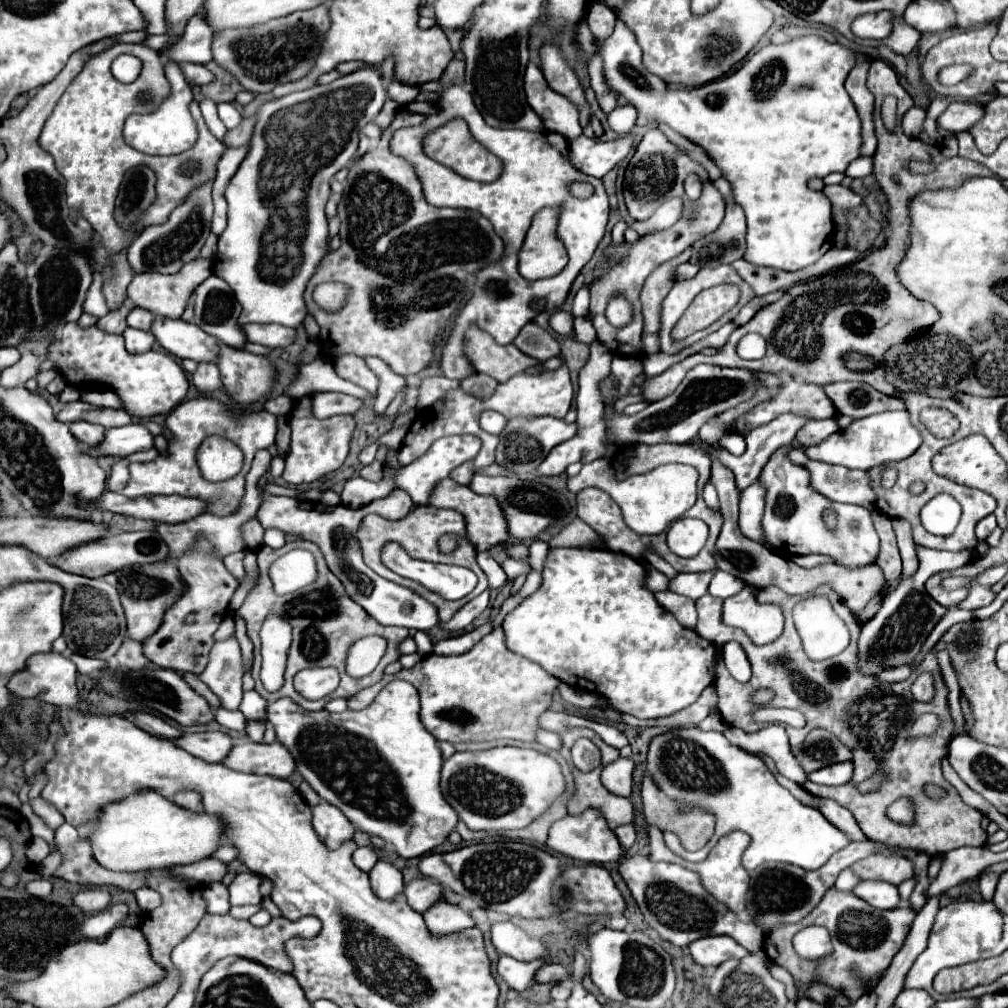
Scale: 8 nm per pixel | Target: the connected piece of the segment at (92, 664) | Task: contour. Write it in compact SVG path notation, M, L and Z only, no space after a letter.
M70 655L70 659L78 665L78 671L80 671L80 673L100 671L100 669L106 665L104 661L98 661L98 659L88 659L88 657L82 657L82 655Z

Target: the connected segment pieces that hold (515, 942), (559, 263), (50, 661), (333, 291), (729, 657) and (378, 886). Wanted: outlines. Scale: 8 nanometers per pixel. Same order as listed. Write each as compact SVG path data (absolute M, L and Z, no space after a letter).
M502 921L492 925L492 943L500 953L522 961L548 955L548 951L538 939L528 937L526 931L514 925L512 921Z
M546 207L536 213L520 251L520 275L524 279L544 279L558 275L566 263L566 249L556 235L560 207Z
M56 651L38 653L28 659L28 665L24 671L18 671L10 677L8 687L20 699L34 697L44 703L58 705L58 707L74 707L78 703L78 689L76 689L76 681L74 681L76 675L78 675L76 665L66 655L56 653Z
M324 283L314 289L314 301L324 311L338 311L346 305L346 287L342 283Z
M726 643L722 647L722 657L724 657L724 663L730 671L730 675L740 681L740 683L746 683L751 678L752 670L751 664L748 663L748 657L744 653L742 647L738 647L738 643Z
M378 861L370 873L370 885L372 891L380 897L380 899L394 899L400 891L404 891L404 881L402 881L402 873L388 861Z

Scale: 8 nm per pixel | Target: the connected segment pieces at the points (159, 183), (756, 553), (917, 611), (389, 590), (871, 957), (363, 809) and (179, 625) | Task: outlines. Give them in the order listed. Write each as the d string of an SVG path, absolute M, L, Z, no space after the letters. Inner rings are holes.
M118 43L118 45L110 47L108 51L92 57L86 63L82 73L70 83L70 87L60 97L60 103L54 107L54 113L46 119L44 129L38 137L38 145L54 157L56 169L68 181L68 187L66 187L68 207L76 209L92 225L92 229L102 237L104 247L112 253L126 249L140 235L140 231L144 231L148 225L164 223L166 217L170 215L170 211L174 211L176 205L184 203L186 195L190 195L190 191L194 191L194 187L200 187L202 183L212 181L216 163L222 157L222 153L226 151L224 143L220 143L204 125L200 109L198 109L198 101L190 103L190 113L198 127L198 141L186 153L160 157L160 155L140 153L134 147L126 145L126 141L122 137L126 117L132 113L152 111L154 103L158 105L166 93L168 93L168 81L164 77L164 67L162 67L160 55L142 43ZM122 53L134 53L144 63L140 77L130 85L116 81L114 75L110 73L112 61ZM188 159L200 159L200 173L196 173L194 177L184 177L178 171L178 167ZM138 165L154 169L156 199L150 205L150 209L146 209L142 213L138 223L134 223L132 227L122 227L114 219L114 199L118 195L124 173Z
M710 456L710 460L712 463L710 481L712 481L712 485L718 491L720 509L722 509L722 515L724 515L724 525L722 525L722 531L720 531L718 541L716 541L716 551L718 553L714 553L716 555L718 569L726 569L728 573L734 573L738 579L744 579L746 585L750 585L750 587L762 589L762 587L776 585L782 591L786 591L788 595L808 595L808 593L816 591L820 585L830 585L832 591L854 613L858 613L860 609L864 609L864 605L872 597L880 595L882 589L840 589L840 567L834 567L832 563L820 563L820 565L816 565L812 569L802 569L792 559L784 559L784 557L780 557L778 553L774 553L770 549L766 551L764 545L758 545L758 543L746 539L742 535L742 531L738 529L738 491L736 491L736 485L734 485L734 475L716 457Z
M918 547L918 557L920 557L920 567L918 571L900 583L900 587L886 595L882 601L880 611L862 625L860 639L858 639L858 667L862 675L874 675L878 677L880 671L888 667L902 667L902 665L912 665L914 657L920 653L922 643L934 629L934 625L944 617L948 611L940 603L936 603L924 589L924 583L930 575L938 571L952 571L962 565L966 565L972 557L972 551L936 551L936 549L926 549Z
M394 489L388 497L378 499L374 503L368 503L364 507L358 509L350 509L346 505L336 505L336 507L322 507L320 503L300 503L296 499L290 497L274 497L268 493L262 493L264 503L258 511L258 521L264 525L264 529L268 527L276 527L284 533L294 533L294 535L302 535L308 541L318 543L320 551L324 553L330 571L334 571L334 575L338 575L338 579L344 583L346 593L366 609L366 613L370 617L374 617L380 625L398 625L398 627L408 627L408 629L420 629L420 631L428 631L434 625L440 623L438 611L436 607L426 601L424 597L420 597L418 593L396 585L380 575L376 575L362 559L362 551L360 551L360 543L356 539L356 529L360 525L360 521L368 515L368 513L376 513L384 519L392 519L398 521L402 517L406 517L410 513L410 509L414 507L410 495L402 489Z
M828 891L822 901L818 903L818 907L814 907L814 911L804 917L798 925L778 925L770 937L766 939L764 951L770 957L770 961L782 965L784 969L788 969L794 977L794 983L798 987L798 991L802 989L802 985L810 985L810 983L822 983L822 985L830 985L838 991L842 991L848 999L856 1001L862 995L862 989L858 987L858 981L854 977L856 975L878 975L882 973L890 963L892 957L898 953L898 949L902 947L912 921L914 921L914 909L910 905L906 907L896 907L890 911L882 911L882 909L874 909L870 907L866 901L858 899L852 893L842 893L842 891ZM808 925L824 925L830 935L832 935L832 945L834 945L834 953L830 957L826 957L824 961L820 959L820 967L810 967L810 961L800 959L792 949L792 937L808 927Z
M392 681L378 693L376 701L362 711L308 713L290 699L278 699L268 703L266 719L274 725L276 739L294 755L298 773L320 799L338 807L360 831L382 837L394 845L400 857L410 859L422 857L442 845L458 823L456 811L446 803L440 791L440 769L444 763L440 743L422 727L418 711L418 691L406 681Z
M198 533L194 545L186 549L184 555L178 559L178 569L182 581L186 583L186 591L180 599L172 603L172 607L166 609L158 631L154 631L154 635L142 641L144 655L158 667L172 669L178 673L190 671L194 675L200 675L208 663L208 653L214 645L212 635L218 629L220 621L226 617L230 599L236 587L240 585L238 579L234 579L234 575L226 571L226 565L220 557L214 555L214 551L214 545L202 533Z

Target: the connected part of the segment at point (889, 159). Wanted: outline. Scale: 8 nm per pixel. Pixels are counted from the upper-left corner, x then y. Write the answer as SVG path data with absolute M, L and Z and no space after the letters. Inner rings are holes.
M874 59L868 73L868 89L876 97L874 103L874 121L876 121L876 137L878 137L878 149L874 153L874 177L880 183L884 195L888 197L890 205L890 217L888 217L888 237L886 245L882 245L878 251L866 255L864 259L856 261L854 265L846 265L840 269L834 269L828 275L810 279L806 283L798 283L790 287L784 297L772 305L766 305L760 309L746 325L738 327L724 349L714 357L702 357L692 355L662 375L646 377L640 383L642 399L646 403L662 399L662 395L670 395L682 377L698 363L710 363L720 367L746 367L752 371L764 371L773 373L782 381L782 389L772 401L760 403L756 409L746 413L736 423L736 433L746 435L754 427L760 427L762 423L772 421L774 417L782 413L808 413L810 419L824 419L824 417L836 417L836 407L830 403L828 395L824 393L826 383L864 381L870 383L874 389L896 395L896 389L892 383L886 381L886 369L884 369L884 353L898 343L908 341L908 337L918 337L926 331L926 327L932 327L934 321L938 321L938 309L922 299L916 299L902 287L896 265L906 257L906 247L910 245L910 199L922 191L938 189L938 187L958 187L970 177L990 177L992 171L980 163L974 163L970 159L962 157L943 157L938 145L926 145L920 139L906 137L902 133L902 127L898 125L894 133L890 133L882 119L880 119L880 105L886 95L896 95L898 99L898 119L914 107L914 99L904 91L904 87L898 81L896 71L880 61ZM908 161L924 161L934 163L936 169L928 175L916 175L906 169ZM870 299L880 299L880 303L872 303ZM746 333L760 333L768 343L766 357L758 361L744 361L736 355L736 345ZM822 337L822 349L820 353L810 359L810 339ZM814 383L814 385L808 385Z

